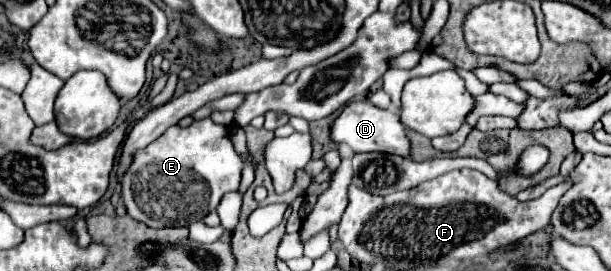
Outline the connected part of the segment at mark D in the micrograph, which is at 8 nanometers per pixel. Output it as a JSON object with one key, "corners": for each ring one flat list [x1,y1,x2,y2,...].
{"corners":[[350,101,330,125,330,139,338,145,344,143,352,147,356,153,378,151,378,153,394,153,402,157,410,153,410,141,406,139,406,133,398,115,386,109,378,109,370,101]]}

